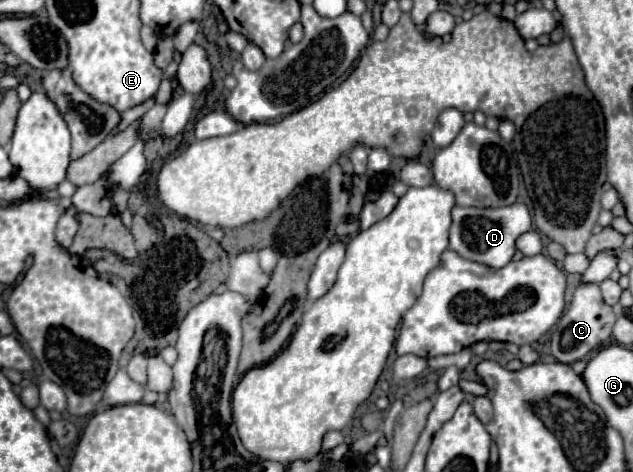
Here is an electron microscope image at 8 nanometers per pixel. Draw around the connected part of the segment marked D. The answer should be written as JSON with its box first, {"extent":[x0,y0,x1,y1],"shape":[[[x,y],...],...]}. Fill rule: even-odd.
{"extent":[450,201,532,269],"shape":[[[516,201],[504,207],[456,207],[452,211],[452,227],[450,227],[450,249],[456,251],[460,257],[490,265],[500,269],[508,265],[514,257],[516,239],[528,231],[532,231],[532,217],[526,203]]]}

